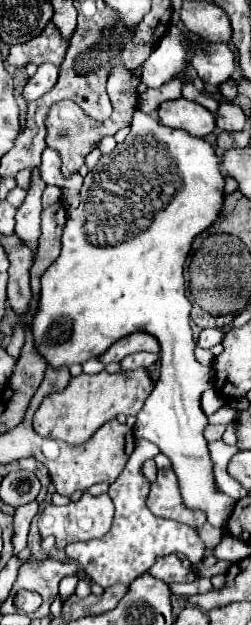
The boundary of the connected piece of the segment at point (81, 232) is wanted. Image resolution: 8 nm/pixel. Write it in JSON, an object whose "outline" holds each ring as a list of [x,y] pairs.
{"outline":[[[137,109],[127,139],[111,153],[103,155],[83,181],[81,203],[67,215],[61,237],[61,255],[41,277],[43,291],[31,323],[35,349],[39,349],[45,363],[53,369],[101,357],[101,353],[105,353],[117,339],[133,331],[147,331],[157,337],[161,345],[159,379],[137,415],[133,433],[135,437],[155,443],[161,453],[173,461],[173,471],[179,479],[185,505],[205,511],[211,525],[227,525],[235,499],[215,491],[213,463],[203,437],[207,415],[201,411],[199,399],[201,393],[211,387],[213,369],[197,363],[193,357],[195,343],[189,327],[191,303],[185,297],[183,263],[195,235],[207,229],[219,215],[223,205],[223,185],[225,181],[213,145],[201,137],[191,137],[181,129],[165,127]]]}

